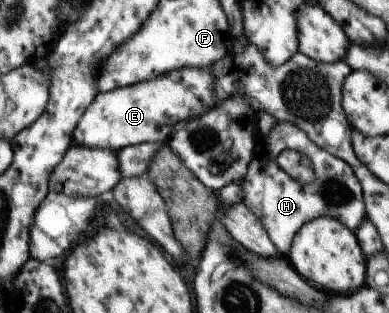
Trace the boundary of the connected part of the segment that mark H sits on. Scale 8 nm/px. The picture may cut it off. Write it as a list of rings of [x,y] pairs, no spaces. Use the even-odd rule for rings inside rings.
[[[276,122],[267,134],[262,136],[257,134],[251,160],[241,179],[241,190],[243,190],[241,202],[261,223],[279,256],[287,254],[297,230],[313,218],[329,216],[339,220],[353,232],[366,219],[360,184],[349,165],[345,164],[343,159],[313,144],[307,134],[291,122]],[[282,150],[301,152],[304,158],[311,162],[313,180],[309,184],[299,184],[291,180],[277,166],[276,158]]]

